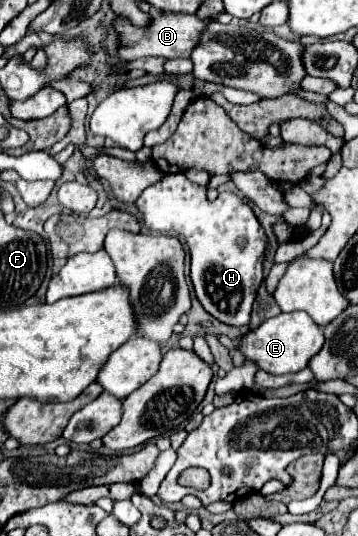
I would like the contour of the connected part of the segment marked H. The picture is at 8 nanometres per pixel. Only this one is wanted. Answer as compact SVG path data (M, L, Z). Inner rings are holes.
M182 173L164 175L156 185L144 189L136 205L148 229L174 229L186 235L192 255L190 277L202 307L224 325L248 325L252 303L262 283L262 263L268 243L254 211L230 191L208 201L204 187L190 183Z

